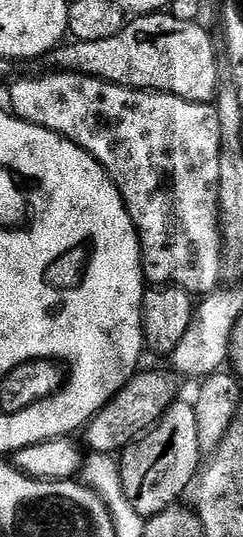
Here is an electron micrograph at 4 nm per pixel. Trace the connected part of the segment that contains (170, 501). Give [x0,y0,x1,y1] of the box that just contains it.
[120,400,204,518]

